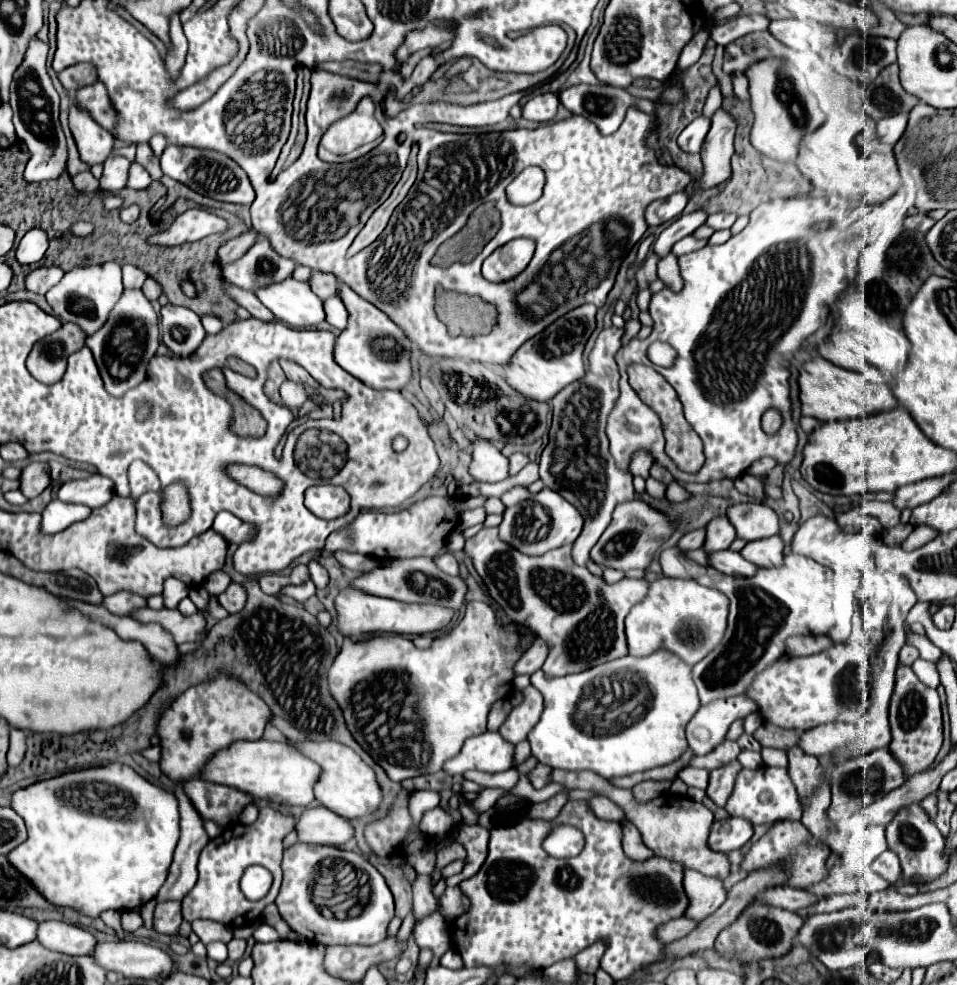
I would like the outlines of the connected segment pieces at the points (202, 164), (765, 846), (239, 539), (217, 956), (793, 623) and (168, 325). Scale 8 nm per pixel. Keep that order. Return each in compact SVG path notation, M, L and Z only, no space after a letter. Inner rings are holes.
M166 146L164 154L160 156L162 172L194 192L220 200L220 202L236 202L236 204L252 204L254 202L254 188L248 180L248 176L242 172L242 168L228 156L220 152L210 150L198 150L198 148L178 148L178 146Z
M782 820L782 822L776 822L770 832L766 836L762 836L752 848L750 852L746 854L744 858L744 868L748 872L756 870L756 868L766 868L766 866L772 866L776 862L780 862L782 858L792 858L790 862L790 880L786 882L786 886L790 888L806 888L814 882L820 882L828 872L826 872L826 858L828 858L828 850L818 846L810 832L800 824L800 822L790 822L790 820Z
M218 512L216 518L214 518L212 530L216 530L218 534L222 534L228 542L236 542L236 544L242 544L252 534L252 526L246 524L246 522L242 522L240 518L236 518L230 512Z
M210 942L210 944L206 944L206 950L208 950L208 958L212 958L216 962L226 962L226 958L228 958L228 948L224 942Z
M676 548L662 550L660 564L664 576L698 580L708 588L724 592L730 600L728 628L722 642L692 666L692 680L702 704L744 694L758 672L784 656L786 640L790 636L820 636L836 626L834 572L812 558L788 554L782 568L760 568L752 578L736 578L722 574L712 566L700 566Z
M166 304L160 310L160 328L162 328L162 342L176 354L176 356L190 356L202 344L206 332L202 328L200 318L184 308Z

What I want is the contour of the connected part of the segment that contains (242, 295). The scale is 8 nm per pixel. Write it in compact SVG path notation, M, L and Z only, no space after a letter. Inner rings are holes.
M224 282L224 286L226 286L226 292L228 292L240 306L244 306L254 318L264 320L264 322L272 322L272 320L274 320L274 314L272 314L252 292L240 290L240 288L236 288L236 286L228 284L228 282Z

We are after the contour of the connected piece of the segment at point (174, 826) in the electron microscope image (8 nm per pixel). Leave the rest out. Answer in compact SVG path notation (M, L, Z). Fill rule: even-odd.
M108 764L104 768L88 768L62 774L58 778L50 778L28 788L14 792L12 808L24 818L28 828L28 840L14 848L8 858L18 872L22 872L44 896L56 906L74 908L86 916L98 916L104 910L126 910L152 900L160 886L168 876L168 868L172 862L174 848L180 838L180 812L178 812L178 798L172 792L166 792L140 774L136 774L130 766L124 764ZM104 782L116 786L116 792L126 792L132 802L132 810L128 814L114 814L108 816L106 812L90 812L80 806L74 806L68 798L72 786L80 784L94 784Z

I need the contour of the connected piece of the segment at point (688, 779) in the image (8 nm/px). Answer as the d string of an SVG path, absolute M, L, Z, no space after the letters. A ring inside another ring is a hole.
M686 766L684 770L678 772L678 778L684 780L688 786L696 786L696 788L702 788L702 790L708 786L708 770L702 770L702 768Z

